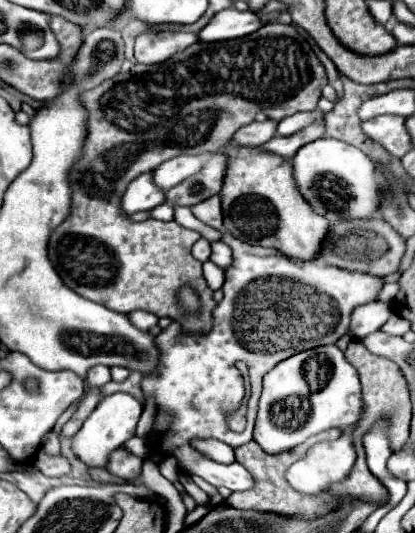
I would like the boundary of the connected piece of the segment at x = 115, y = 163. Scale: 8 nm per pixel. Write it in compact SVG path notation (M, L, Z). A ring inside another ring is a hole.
M273 22L261 26L261 30L243 38L209 44L195 42L161 64L135 64L129 72L109 78L97 88L83 92L81 106L87 110L89 116L81 156L69 174L69 186L73 190L71 214L61 224L65 232L51 232L47 246L49 260L63 278L63 282L83 298L103 304L115 312L127 314L133 310L147 310L157 316L179 318L185 330L191 334L209 334L213 328L213 310L217 302L213 300L213 290L203 278L201 262L191 256L191 246L193 242L197 242L197 238L201 238L201 234L183 228L177 222L127 220L127 214L119 208L123 190L139 174L155 170L161 162L169 158L183 154L199 156L207 152L221 152L241 126L255 120L259 110L265 110L265 116L273 122L279 122L297 112L315 110L325 84L325 68L317 60L309 42L297 32L295 26ZM183 284L191 284L197 288L203 304L199 316L187 318L187 314L179 314L175 306L175 290L179 290Z

